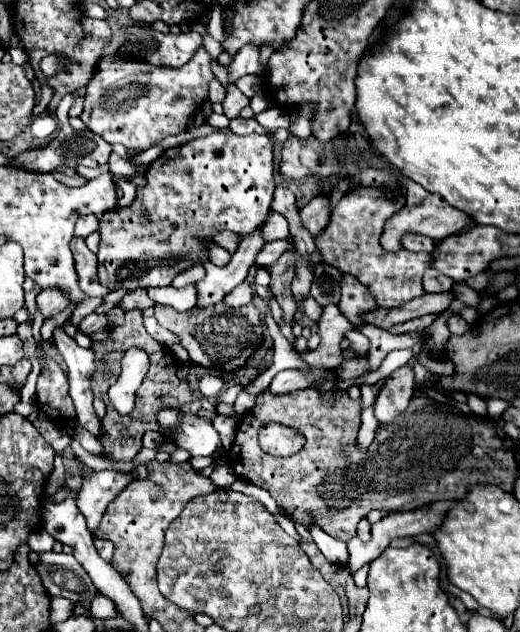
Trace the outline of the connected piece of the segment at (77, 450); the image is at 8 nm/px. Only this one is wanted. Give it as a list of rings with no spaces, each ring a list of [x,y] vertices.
[[[72,438],[70,447],[77,456],[88,468],[92,469],[94,472],[99,472],[102,470],[115,470],[115,471],[132,471],[135,465],[132,462],[116,462],[102,455],[93,455],[80,445],[80,442]]]

